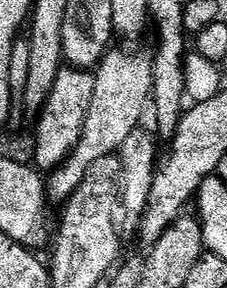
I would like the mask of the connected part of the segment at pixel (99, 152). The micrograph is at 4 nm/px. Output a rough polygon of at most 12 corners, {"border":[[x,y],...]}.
{"border":[[109,49],[74,152],[46,178],[63,204],[144,121],[152,54]]}

